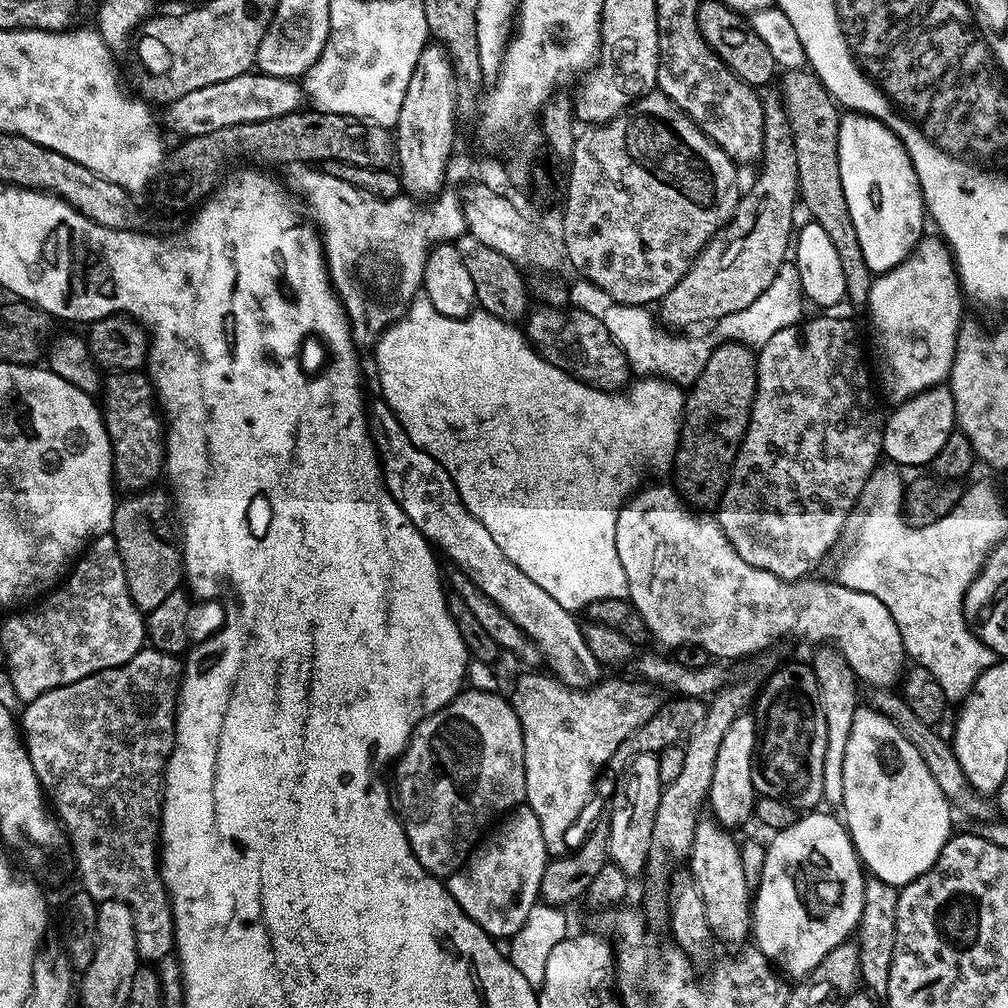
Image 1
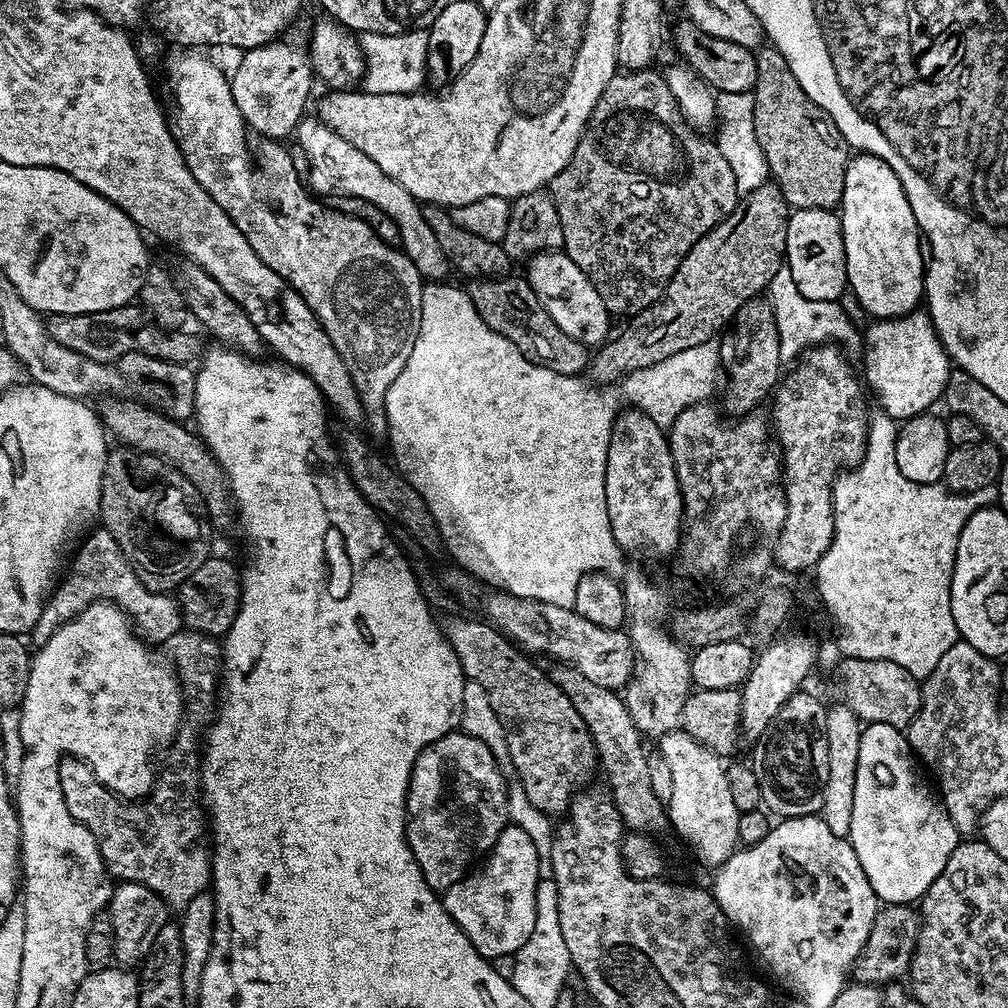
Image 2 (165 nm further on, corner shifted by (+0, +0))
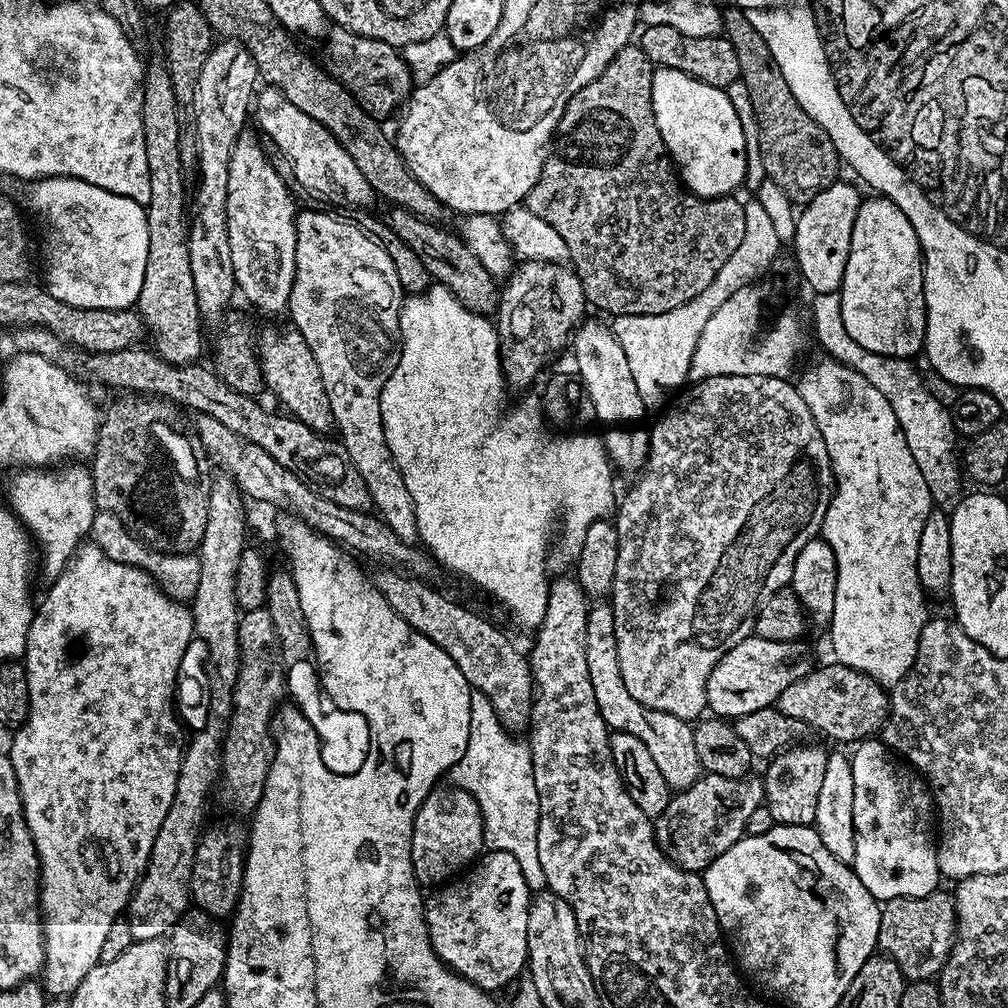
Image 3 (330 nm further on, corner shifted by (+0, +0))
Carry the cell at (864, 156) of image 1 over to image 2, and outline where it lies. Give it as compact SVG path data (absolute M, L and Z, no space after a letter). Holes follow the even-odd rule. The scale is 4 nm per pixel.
M867 154L853 155L848 162L838 215L844 235L848 288L857 295L867 315L877 320L893 320L917 311L924 295L926 256L925 253L924 256L920 253L922 233L916 224L914 210L910 210L908 195L898 174L894 174L894 170L890 170L890 166L882 158Z

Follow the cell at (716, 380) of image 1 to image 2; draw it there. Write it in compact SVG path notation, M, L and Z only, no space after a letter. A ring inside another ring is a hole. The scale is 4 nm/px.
M763 295L750 298L734 314L718 343L720 366L726 380L728 376L728 385L724 388L723 411L728 414L755 413L759 409L756 407L775 393L782 380L780 335L771 302Z

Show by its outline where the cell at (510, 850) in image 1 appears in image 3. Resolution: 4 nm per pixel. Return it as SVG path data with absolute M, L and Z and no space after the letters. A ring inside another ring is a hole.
M489 851L467 869L463 878L453 879L433 892L436 893L432 897L429 895L424 901L424 921L428 927L432 949L442 963L485 990L504 988L513 979L512 984L525 971L528 963L530 893L526 878L522 878L522 866L518 866L518 858L514 858L514 854Z

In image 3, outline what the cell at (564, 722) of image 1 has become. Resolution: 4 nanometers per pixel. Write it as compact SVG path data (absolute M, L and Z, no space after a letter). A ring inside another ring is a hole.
M380 570L374 576L374 583L386 602L394 606L406 623L418 630L430 642L434 642L462 670L466 682L477 692L486 694L490 706L498 714L505 728L517 730L527 729L532 714L534 699L534 681L532 666L527 655L524 656L487 620L468 608L463 608L456 600L435 592L431 583L415 576L409 576L399 570Z

